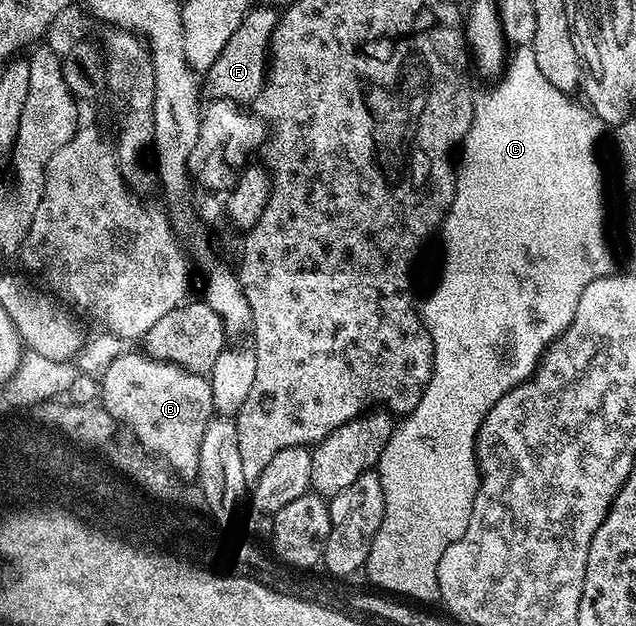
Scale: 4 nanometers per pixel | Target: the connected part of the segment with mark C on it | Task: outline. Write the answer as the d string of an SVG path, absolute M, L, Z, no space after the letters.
M520 47L513 53L516 54L507 58L506 68L500 79L504 81L497 83L496 90L488 89L476 97L472 126L464 136L463 152L458 157L456 194L442 226L444 262L440 265L440 278L437 279L436 286L429 291L428 298L425 301L423 298L418 305L420 317L424 320L426 331L434 343L434 367L430 383L424 388L418 407L414 407L414 411L401 420L404 421L401 425L399 422L393 428L392 437L382 451L378 466L382 491L385 492L385 515L380 529L373 535L366 549L366 572L368 571L369 579L377 585L377 590L399 595L416 603L432 600L435 602L439 598L438 565L442 555L446 547L450 547L450 543L462 539L470 523L474 499L480 486L480 467L476 464L476 436L480 425L494 407L494 403L502 399L502 395L506 395L522 382L529 381L532 374L540 368L545 351L552 346L553 341L561 337L566 327L570 327L574 311L578 311L578 299L582 299L582 291L590 287L594 279L610 277L614 272L612 249L604 242L604 181L600 178L600 161L596 158L596 144L606 132L606 126L591 108L583 104L575 105L569 94L558 91L558 87L554 87L554 83L550 83L546 75L542 75L538 63L534 63L534 51L531 47Z

